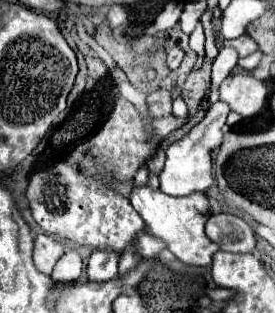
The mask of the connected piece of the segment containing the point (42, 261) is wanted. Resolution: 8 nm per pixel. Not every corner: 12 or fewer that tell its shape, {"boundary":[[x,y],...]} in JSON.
{"boundary":[[51,235],[35,237],[33,263],[51,275],[65,253],[59,239]]}

